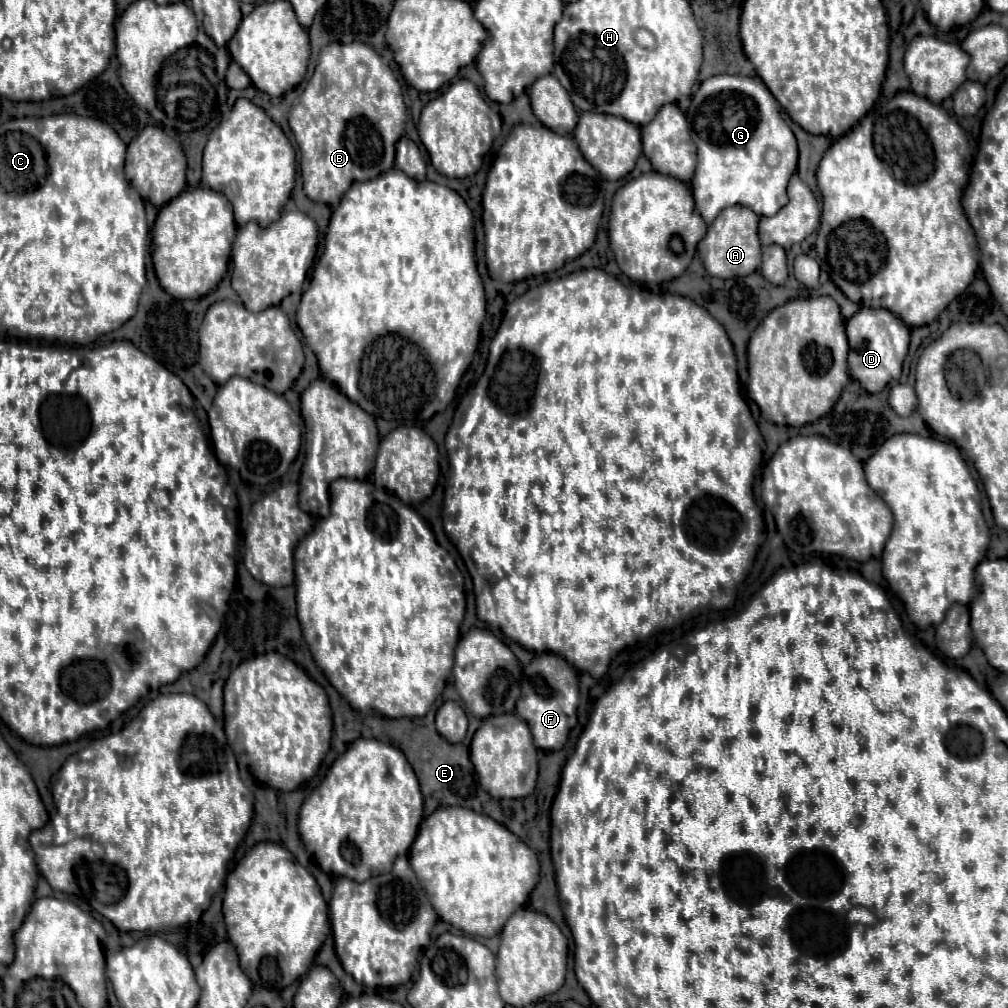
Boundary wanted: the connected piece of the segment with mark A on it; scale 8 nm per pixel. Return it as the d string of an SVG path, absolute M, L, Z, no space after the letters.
M728 207L708 227L706 237L702 239L702 243L698 243L698 255L712 277L746 277L760 267L762 247L758 239L758 221L760 217L754 215L754 211L750 211L748 207Z

